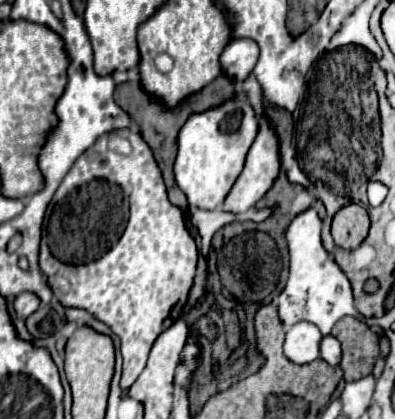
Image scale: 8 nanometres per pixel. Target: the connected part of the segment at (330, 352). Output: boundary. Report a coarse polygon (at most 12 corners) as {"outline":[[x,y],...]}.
{"outline":[[323,337],[321,357],[329,365],[341,363],[341,343]]}

